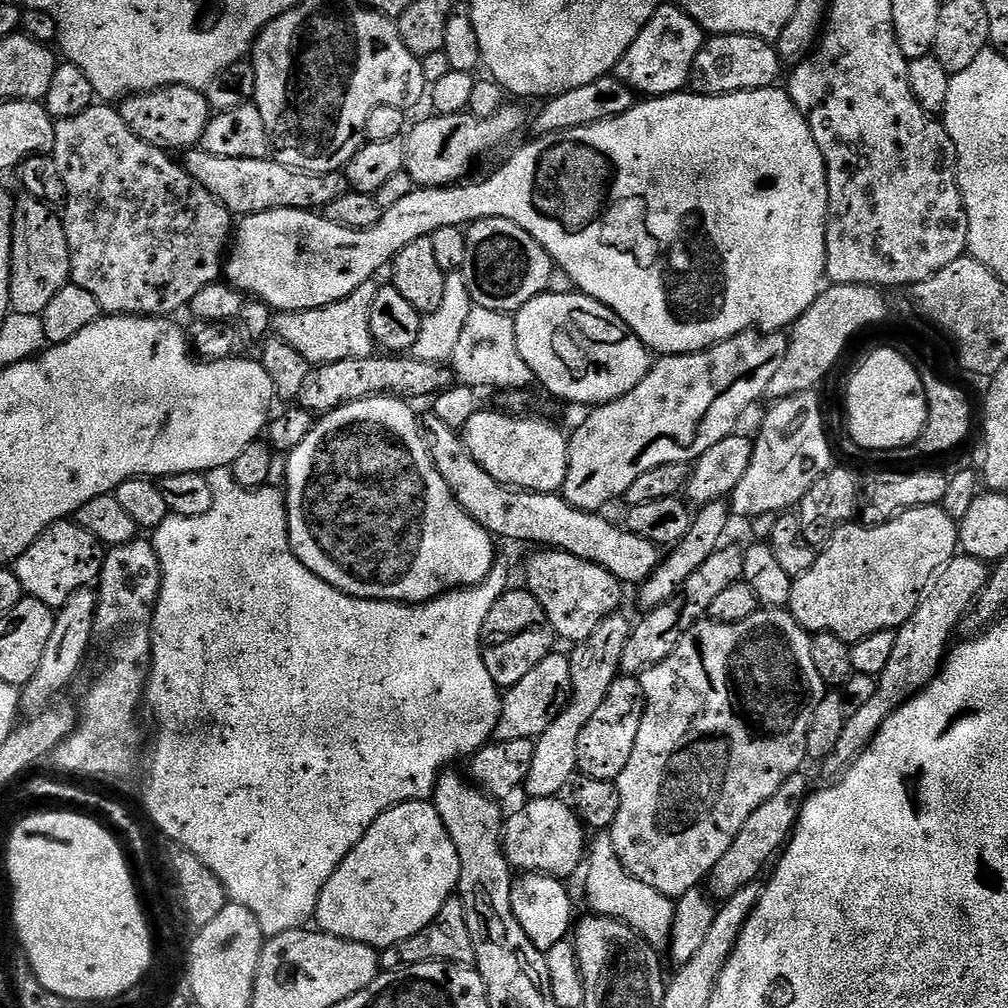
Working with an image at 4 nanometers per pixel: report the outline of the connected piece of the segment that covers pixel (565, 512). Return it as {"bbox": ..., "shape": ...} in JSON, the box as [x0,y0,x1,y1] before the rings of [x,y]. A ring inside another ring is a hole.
{"bbox":[422,415,661,586],"shape":[[[425,415],[422,428],[430,437],[430,451],[438,474],[450,486],[453,498],[460,503],[462,510],[474,518],[493,537],[504,540],[529,540],[532,546],[543,546],[548,550],[569,552],[586,562],[594,562],[610,574],[614,574],[625,585],[639,586],[644,579],[660,565],[661,549],[646,538],[638,538],[627,527],[611,524],[600,512],[584,512],[570,506],[563,495],[554,492],[527,492],[521,488],[510,488],[499,484],[466,450],[464,437],[459,431],[437,416]]]}

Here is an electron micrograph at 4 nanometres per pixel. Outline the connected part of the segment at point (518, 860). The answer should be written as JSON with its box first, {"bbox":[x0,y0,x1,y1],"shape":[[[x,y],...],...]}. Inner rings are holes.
{"bbox":[503,799,586,878],"shape":[[[529,799],[503,826],[503,852],[517,873],[541,872],[547,876],[569,878],[586,860],[586,829],[571,803],[563,799]]]}

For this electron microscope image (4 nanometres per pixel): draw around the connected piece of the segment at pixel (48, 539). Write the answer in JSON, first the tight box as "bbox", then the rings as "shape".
{"bbox":[14,519,106,610],"shape":[[[71,519],[51,524],[14,562],[18,582],[22,582],[25,593],[38,602],[46,602],[58,610],[78,590],[95,585],[104,565],[106,548],[94,534]]]}

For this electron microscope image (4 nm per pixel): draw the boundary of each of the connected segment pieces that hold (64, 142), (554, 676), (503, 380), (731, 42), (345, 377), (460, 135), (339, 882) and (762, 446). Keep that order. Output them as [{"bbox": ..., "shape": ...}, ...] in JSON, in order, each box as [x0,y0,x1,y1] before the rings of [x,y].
[{"bbox":[50,102,234,318],"shape":[[[96,102],[72,117],[57,119],[55,126],[50,154],[66,182],[62,219],[70,250],[70,280],[94,294],[101,313],[168,318],[179,308],[187,309],[202,286],[221,279],[234,217],[202,182],[194,182],[179,159],[171,160],[165,149],[142,142],[108,102]]]},{"bbox":[495,650,571,742],"shape":[[[553,650],[549,656],[542,658],[542,662],[538,662],[538,666],[534,666],[534,670],[530,670],[530,674],[526,674],[526,678],[522,678],[522,682],[518,682],[518,686],[503,693],[495,739],[500,742],[535,741],[536,737],[544,733],[546,726],[550,726],[554,718],[558,718],[571,696],[570,659],[565,653],[563,656],[560,650]]]},{"bbox":[450,307,534,390],"shape":[[[473,307],[458,337],[458,346],[454,349],[450,368],[459,383],[468,384],[477,390],[528,390],[534,384],[530,366],[526,366],[526,362],[522,362],[522,354],[518,354],[515,319],[506,312]]]},{"bbox":[688,34,782,96],"shape":[[[750,34],[712,36],[705,39],[702,50],[690,66],[688,88],[698,96],[725,96],[731,92],[749,92],[755,88],[771,88],[780,76],[782,61],[775,43]]]},{"bbox":[298,354,453,414],"shape":[[[373,354],[366,358],[346,358],[342,362],[313,367],[306,378],[306,386],[302,386],[298,404],[313,414],[323,414],[371,396],[391,394],[401,398],[432,398],[437,392],[443,392],[449,387],[453,380],[453,373],[447,367],[434,362],[422,362],[410,354]]]},{"bbox":[403,102,530,188],"shape":[[[506,102],[497,112],[490,114],[490,118],[478,118],[474,113],[469,111],[459,112],[458,114],[450,114],[445,111],[441,116],[428,116],[425,120],[418,121],[413,128],[411,125],[403,137],[403,142],[404,171],[410,174],[413,185],[422,188],[446,188],[463,181],[467,177],[464,175],[471,170],[472,163],[479,156],[486,155],[491,148],[496,148],[499,144],[506,143],[515,132],[520,132],[523,128],[526,128],[530,120],[530,112],[528,116],[527,110],[520,104],[523,103]]]},{"bbox":[314,800,459,950],"shape":[[[408,800],[383,812],[352,847],[326,886],[322,886],[314,920],[320,923],[317,924],[319,931],[329,932],[331,936],[362,942],[377,950],[394,948],[402,941],[414,938],[418,930],[426,930],[426,926],[438,918],[442,906],[453,899],[459,886],[459,876],[458,850],[434,804],[428,800]]]},{"bbox":[730,412,833,518],"shape":[[[816,412],[805,420],[795,420],[792,416],[772,416],[760,428],[760,433],[755,433],[754,447],[752,450],[752,461],[746,474],[742,474],[742,482],[732,492],[730,497],[730,508],[745,518],[751,518],[758,514],[777,514],[792,510],[799,505],[801,498],[833,467],[832,448],[828,445],[828,436],[824,433],[824,416]]]}]

